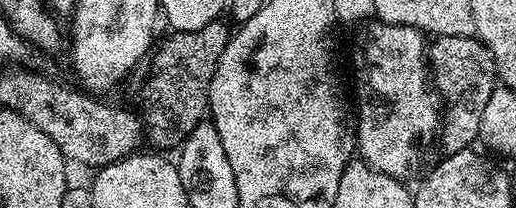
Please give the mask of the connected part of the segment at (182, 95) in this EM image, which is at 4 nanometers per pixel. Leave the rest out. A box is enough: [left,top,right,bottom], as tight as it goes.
[141,20,232,152]

